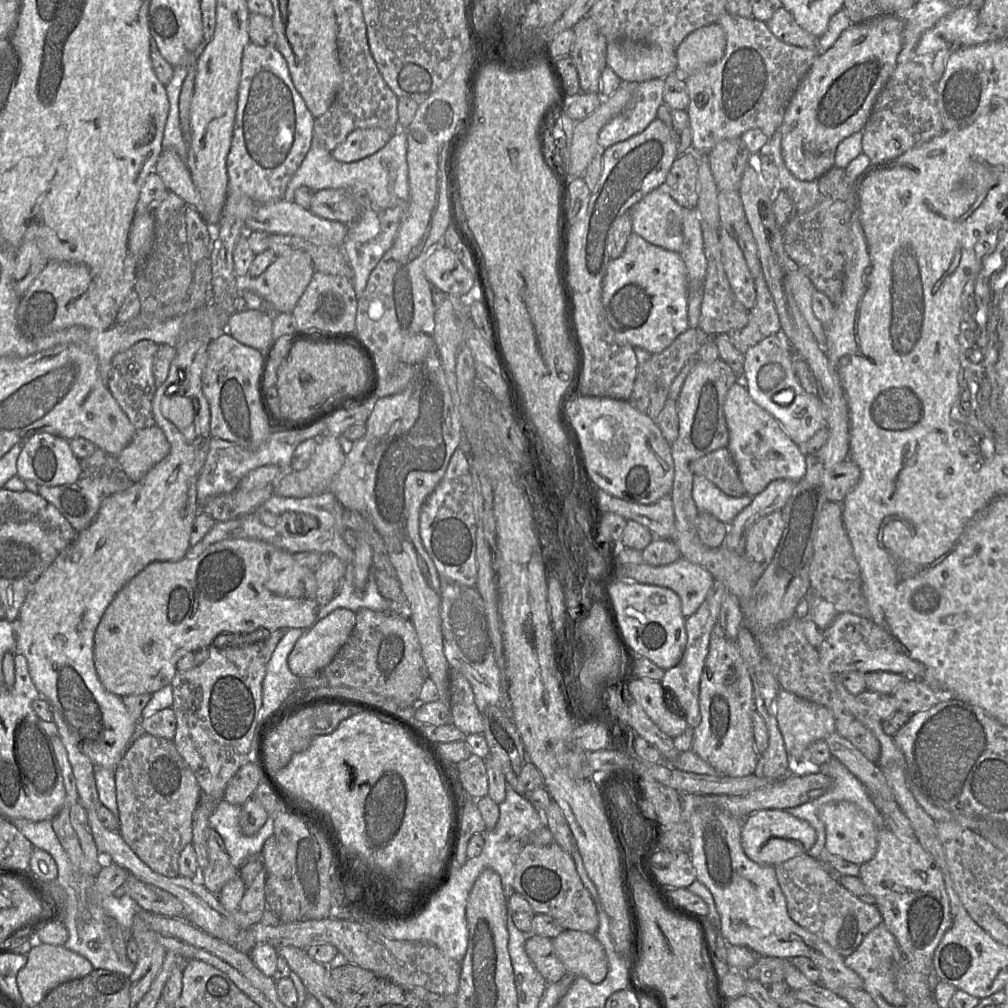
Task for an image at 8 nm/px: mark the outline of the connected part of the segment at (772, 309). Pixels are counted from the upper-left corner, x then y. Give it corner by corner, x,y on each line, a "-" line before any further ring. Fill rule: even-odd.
764,274
754,279
756,300
749,309
748,323
728,332
732,344
742,353
762,339
780,331
781,323

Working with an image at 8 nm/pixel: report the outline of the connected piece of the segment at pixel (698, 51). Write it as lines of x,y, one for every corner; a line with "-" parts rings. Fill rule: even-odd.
718,23
694,30
676,48
677,71
687,77
720,60
725,52
726,35

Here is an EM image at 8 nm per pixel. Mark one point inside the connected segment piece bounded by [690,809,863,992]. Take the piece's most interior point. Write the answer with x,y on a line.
752,907

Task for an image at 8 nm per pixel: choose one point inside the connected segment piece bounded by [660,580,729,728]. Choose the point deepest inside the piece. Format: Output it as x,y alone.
683,679

